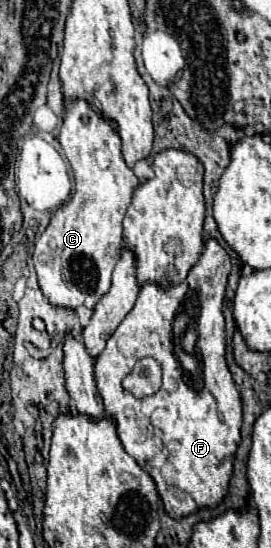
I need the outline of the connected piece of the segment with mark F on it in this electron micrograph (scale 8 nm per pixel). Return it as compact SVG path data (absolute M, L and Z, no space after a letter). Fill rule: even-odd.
M212 240L204 246L198 264L190 270L184 284L172 286L168 290L160 290L160 286L152 284L142 286L134 308L110 336L104 352L96 358L94 364L94 380L102 396L104 412L108 414L108 418L114 420L122 448L154 480L164 510L174 520L182 520L198 512L200 508L216 508L224 500L232 476L232 464L240 444L240 394L224 358L226 338L222 304L230 266L232 264L228 252L222 250L216 240ZM144 356L152 356L160 362L162 388L146 400L128 400L128 390L124 390L122 380L132 370L134 362Z

